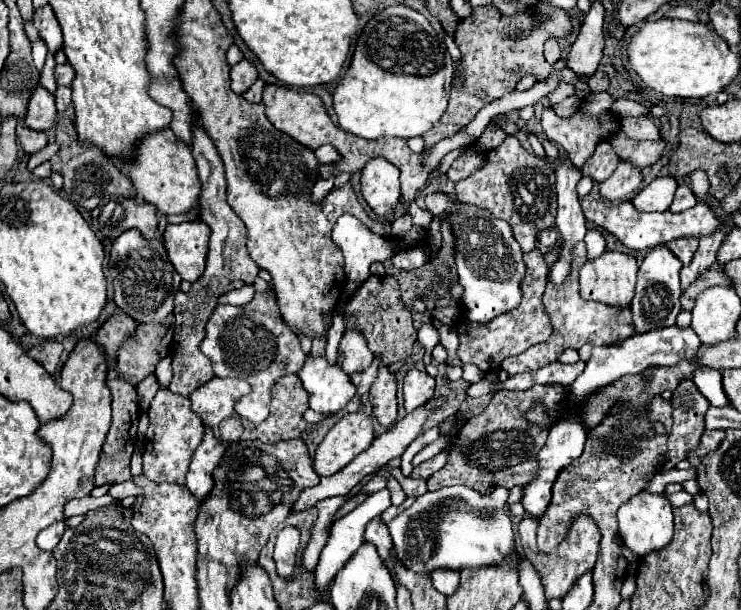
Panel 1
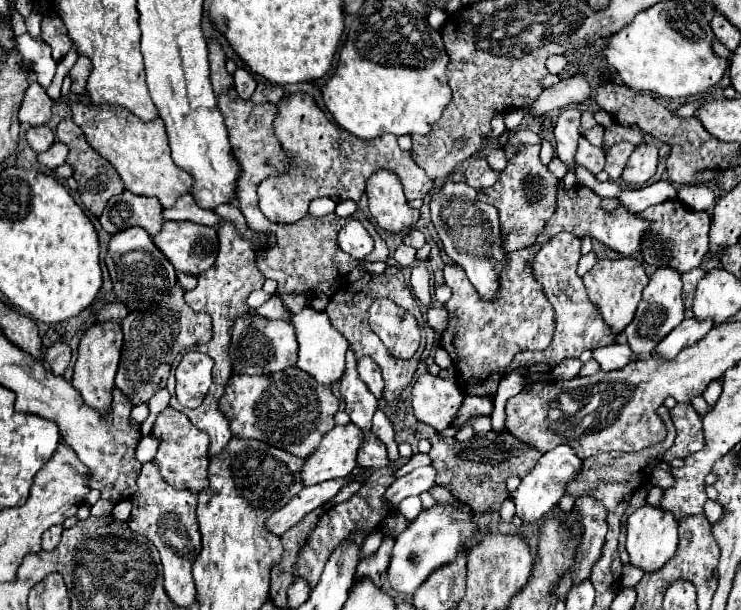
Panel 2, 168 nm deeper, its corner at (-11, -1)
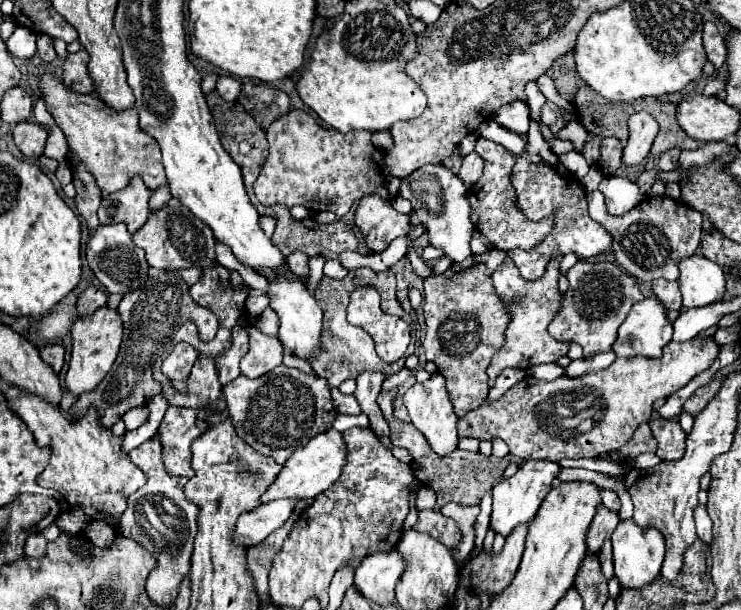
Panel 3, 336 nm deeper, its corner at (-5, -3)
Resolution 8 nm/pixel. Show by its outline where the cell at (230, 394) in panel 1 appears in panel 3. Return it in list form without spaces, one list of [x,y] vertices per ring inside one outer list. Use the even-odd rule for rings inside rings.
[[[279,365],[259,379],[239,375],[223,387],[223,399],[227,401],[227,413],[237,435],[255,451],[273,457],[277,463],[285,463],[295,449],[327,431],[337,415],[327,381],[287,365]],[[329,403],[331,411],[327,411]]]

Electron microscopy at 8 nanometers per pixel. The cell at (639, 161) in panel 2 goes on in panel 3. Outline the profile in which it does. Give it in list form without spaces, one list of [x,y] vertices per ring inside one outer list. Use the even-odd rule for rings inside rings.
[[[635,113],[629,117],[629,141],[623,149],[623,163],[627,167],[637,167],[649,157],[657,131],[659,125],[649,113]]]

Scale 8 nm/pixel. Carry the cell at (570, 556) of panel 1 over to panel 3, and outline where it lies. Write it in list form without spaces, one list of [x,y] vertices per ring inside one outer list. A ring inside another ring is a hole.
[[[603,503],[597,505],[597,513],[587,529],[587,551],[589,553],[597,553],[605,541],[605,537],[609,537],[615,527],[619,523],[619,515],[609,511]]]

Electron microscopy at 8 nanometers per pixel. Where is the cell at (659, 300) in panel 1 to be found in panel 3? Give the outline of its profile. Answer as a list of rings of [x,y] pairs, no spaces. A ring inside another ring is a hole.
[[[649,295],[631,307],[631,313],[619,327],[619,337],[613,343],[613,351],[617,357],[661,357],[661,351],[671,341],[671,335],[673,323],[667,317],[667,307],[655,295]]]

